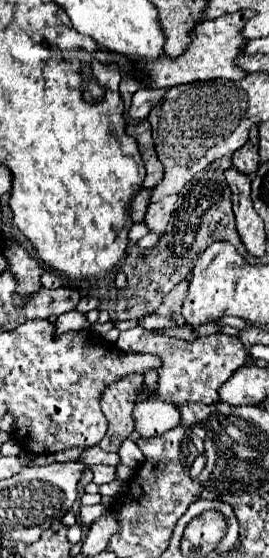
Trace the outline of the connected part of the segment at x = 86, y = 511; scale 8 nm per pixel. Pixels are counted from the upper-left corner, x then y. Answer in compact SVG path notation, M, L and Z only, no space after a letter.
M102 504L82 506L82 508L80 508L80 522L86 524L86 526L90 526L96 518L100 518L100 516L104 516L104 514L108 514L108 508L104 508Z

